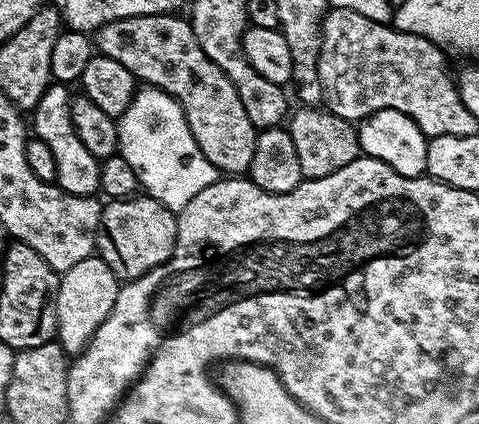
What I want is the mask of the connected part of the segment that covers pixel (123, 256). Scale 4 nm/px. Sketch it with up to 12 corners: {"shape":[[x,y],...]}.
{"shape":[[147,195],[100,214],[129,278],[172,255],[177,214]]}

